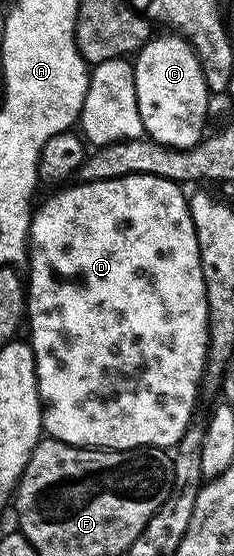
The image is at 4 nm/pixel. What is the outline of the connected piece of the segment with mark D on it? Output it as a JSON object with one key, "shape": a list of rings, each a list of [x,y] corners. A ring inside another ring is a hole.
{"shape":[[[136,174],[136,175],[135,175],[135,176],[125,176],[125,177],[124,177],[124,178],[112,178],[112,179],[111,179],[111,180],[101,180],[101,181],[100,181],[100,182],[88,182],[88,183],[87,183],[87,184],[83,184],[83,183],[81,183],[81,182],[74,182],[74,183],[71,183],[71,184],[70,184],[70,185],[69,185],[69,186],[66,186],[66,187],[63,187],[63,188],[62,188],[62,189],[61,189],[61,190],[58,190],[58,191],[62,191],[62,190],[63,190],[63,192],[58,192],[58,193],[56,193],[56,194],[55,194],[55,196],[50,196],[50,197],[48,197],[48,198],[47,198],[47,200],[46,200],[46,201],[44,201],[44,202],[43,202],[43,204],[42,204],[42,205],[40,205],[40,206],[39,206],[39,208],[38,208],[38,205],[37,205],[37,207],[35,207],[35,208],[34,208],[34,209],[33,209],[33,212],[32,212],[32,215],[31,215],[31,217],[30,217],[30,238],[29,238],[29,241],[28,241],[28,256],[29,256],[29,252],[30,252],[30,280],[29,280],[29,276],[28,276],[28,283],[27,283],[27,284],[26,284],[26,285],[25,285],[25,288],[24,288],[24,291],[25,291],[25,293],[26,293],[26,295],[27,295],[27,297],[28,297],[28,324],[29,324],[29,320],[30,320],[30,336],[29,336],[29,335],[28,335],[28,343],[29,343],[29,345],[30,345],[30,349],[31,349],[31,350],[32,350],[32,351],[33,351],[33,352],[34,352],[34,357],[35,357],[35,358],[36,358],[36,378],[37,378],[37,379],[38,379],[38,393],[39,393],[39,394],[40,394],[40,398],[41,398],[41,399],[42,399],[42,427],[43,427],[43,429],[44,429],[44,432],[45,432],[45,435],[46,435],[46,436],[47,436],[47,437],[49,437],[49,439],[51,439],[51,440],[59,440],[59,441],[60,441],[60,442],[64,442],[64,443],[65,443],[65,444],[75,444],[75,446],[77,446],[77,448],[100,448],[100,449],[103,449],[103,450],[125,450],[125,449],[127,449],[127,448],[148,448],[148,447],[151,447],[151,448],[165,448],[165,449],[167,449],[167,450],[170,450],[170,449],[173,449],[173,447],[174,447],[174,445],[176,445],[176,444],[178,444],[178,443],[179,443],[179,442],[180,442],[180,438],[184,438],[184,434],[185,434],[185,433],[186,433],[186,430],[187,430],[187,428],[189,428],[189,427],[190,427],[190,425],[191,425],[191,423],[192,423],[192,421],[193,421],[193,420],[194,420],[194,419],[195,419],[195,416],[196,416],[196,413],[194,413],[194,407],[196,407],[196,406],[197,406],[197,404],[198,404],[198,383],[200,383],[200,382],[201,382],[201,380],[202,380],[202,375],[203,375],[203,376],[204,376],[204,377],[205,377],[205,376],[206,376],[206,375],[207,375],[207,372],[208,372],[208,357],[209,357],[209,354],[210,354],[210,307],[209,307],[209,306],[208,306],[208,302],[207,302],[207,301],[206,301],[206,287],[205,287],[205,286],[204,286],[204,274],[203,274],[203,273],[202,273],[202,263],[201,263],[201,262],[200,262],[200,250],[199,250],[199,249],[198,249],[198,243],[197,243],[197,242],[196,242],[196,230],[195,230],[195,229],[194,229],[194,223],[193,223],[193,222],[192,222],[192,214],[191,214],[191,213],[190,213],[190,202],[189,202],[189,199],[188,199],[188,196],[187,196],[187,193],[185,193],[185,194],[184,194],[184,193],[182,193],[182,192],[181,192],[181,190],[180,190],[180,189],[178,189],[178,188],[181,188],[181,187],[179,187],[179,185],[178,185],[178,184],[177,184],[177,183],[175,183],[175,181],[173,181],[173,180],[165,180],[165,179],[164,179],[164,178],[160,178],[160,177],[159,177],[159,176],[149,176],[149,175],[148,175],[148,174]]]}

